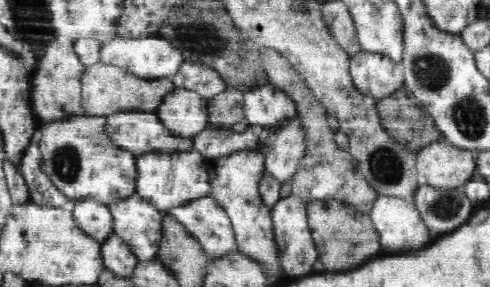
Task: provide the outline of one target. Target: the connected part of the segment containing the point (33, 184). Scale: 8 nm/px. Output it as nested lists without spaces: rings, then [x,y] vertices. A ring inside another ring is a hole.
[[[32,141],[17,165],[17,172],[27,187],[28,202],[40,207],[65,207],[73,210],[73,203],[59,192],[42,169],[41,156],[39,144]]]

